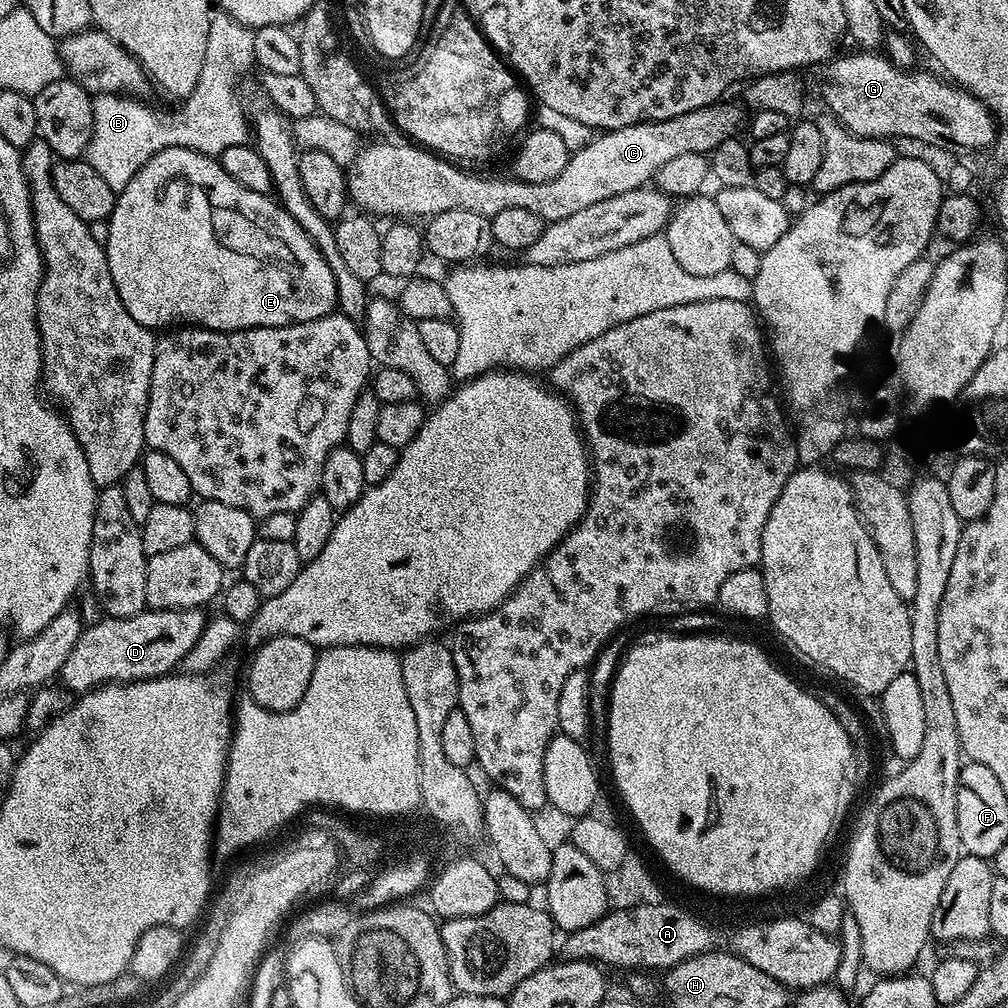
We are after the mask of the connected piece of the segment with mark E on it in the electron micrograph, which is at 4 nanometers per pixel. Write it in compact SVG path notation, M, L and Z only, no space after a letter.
M168 148L146 160L136 171L134 178L130 178L130 182L118 193L114 210L106 221L106 251L110 278L114 278L118 298L122 298L122 306L130 310L130 318L153 330L168 330L173 326L195 326L208 328L211 332L237 332L243 328L281 328L291 324L305 324L323 316L333 315L337 307L335 278L326 258L320 253L319 246L271 195L246 190L246 186L238 183L235 175L229 169L227 172L220 162L219 159L206 156L194 149Z

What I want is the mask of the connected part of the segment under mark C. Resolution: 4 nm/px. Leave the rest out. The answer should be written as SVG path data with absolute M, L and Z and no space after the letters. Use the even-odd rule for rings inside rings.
M724 103L708 104L704 108L678 114L678 118L650 120L647 124L605 131L592 138L584 148L573 151L566 162L566 170L562 170L562 174L558 174L558 178L550 182L528 183L515 178L491 180L488 176L471 176L468 172L459 172L456 169L459 167L451 159L441 158L437 153L425 150L415 143L372 142L369 143L372 144L369 148L368 145L361 147L350 165L350 171L347 173L348 195L351 203L360 207L357 209L375 214L377 217L431 218L442 214L442 210L474 210L474 214L491 218L502 214L502 210L530 210L530 214L538 214L538 218L545 222L570 218L570 214L578 214L578 210L586 210L586 206L594 206L594 202L602 202L623 192L645 187L655 177L659 168L666 166L666 162L671 162L681 154L695 152L710 154L720 142L735 137L739 133L740 123L744 120L744 112L736 104Z

